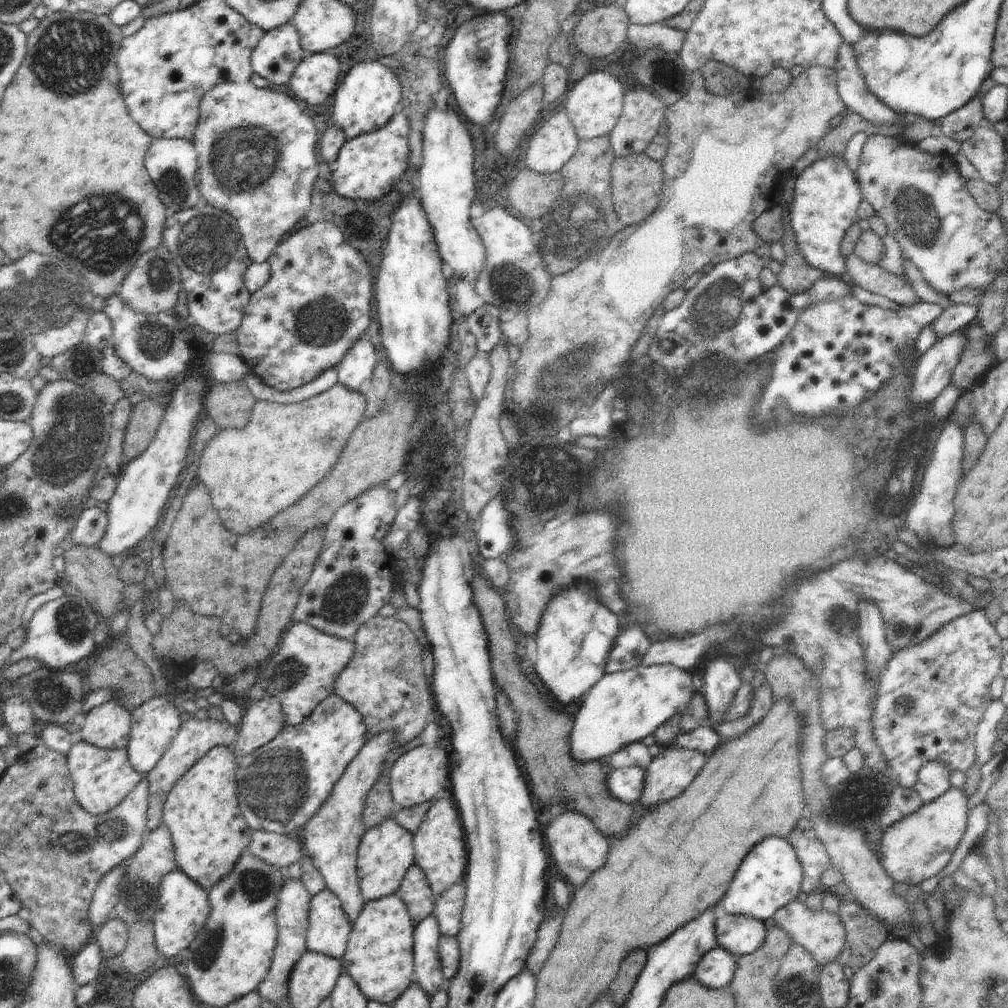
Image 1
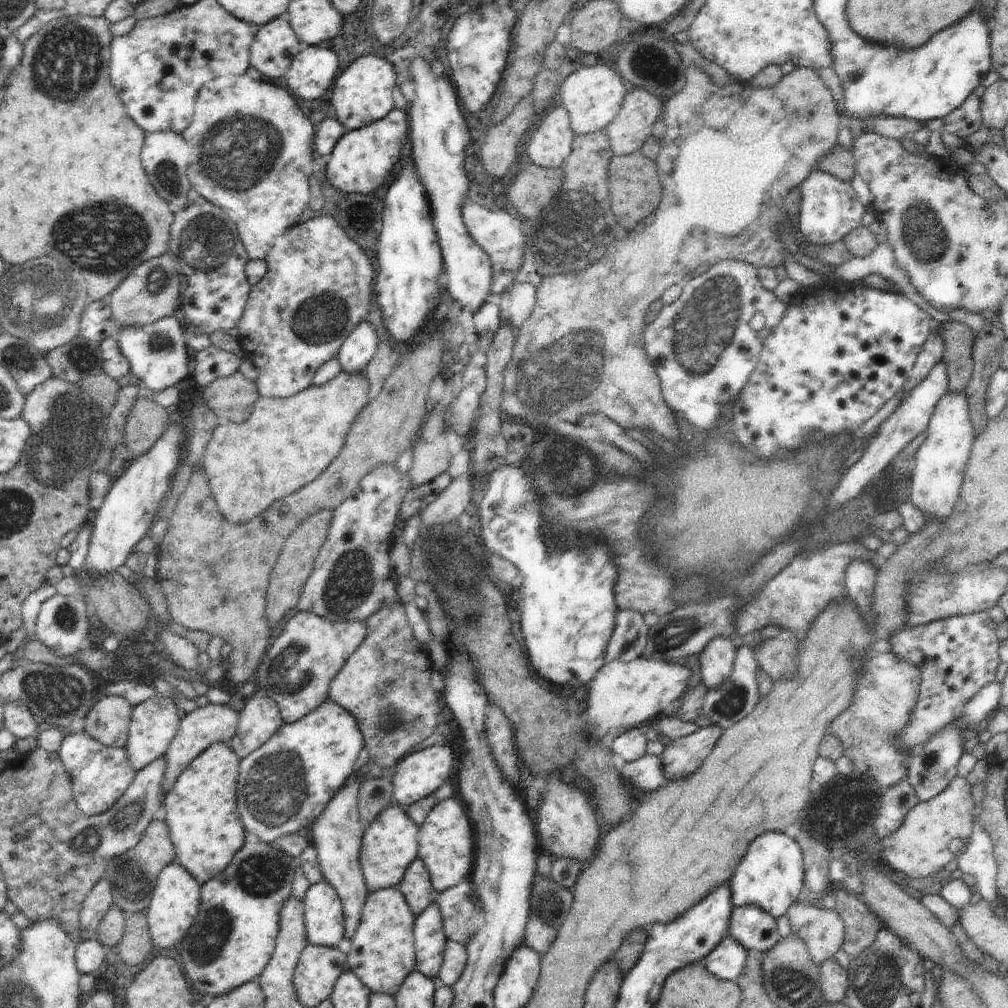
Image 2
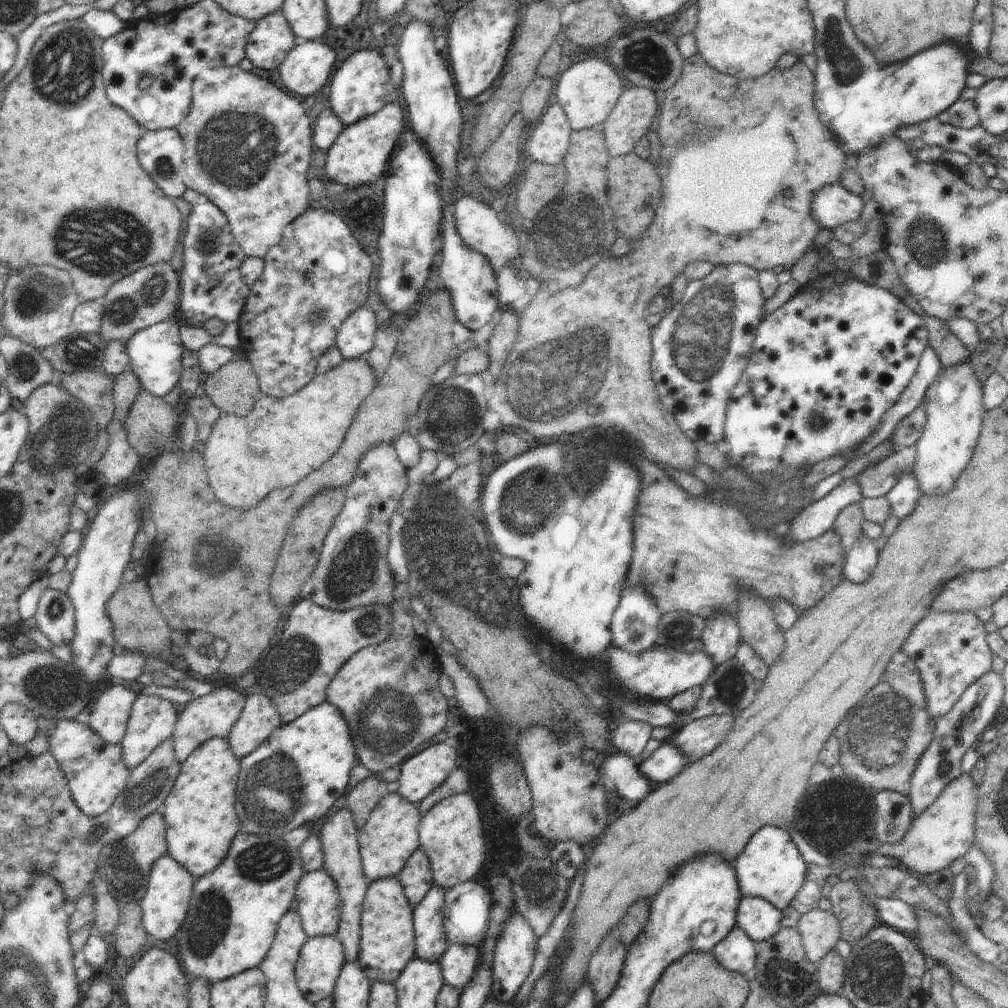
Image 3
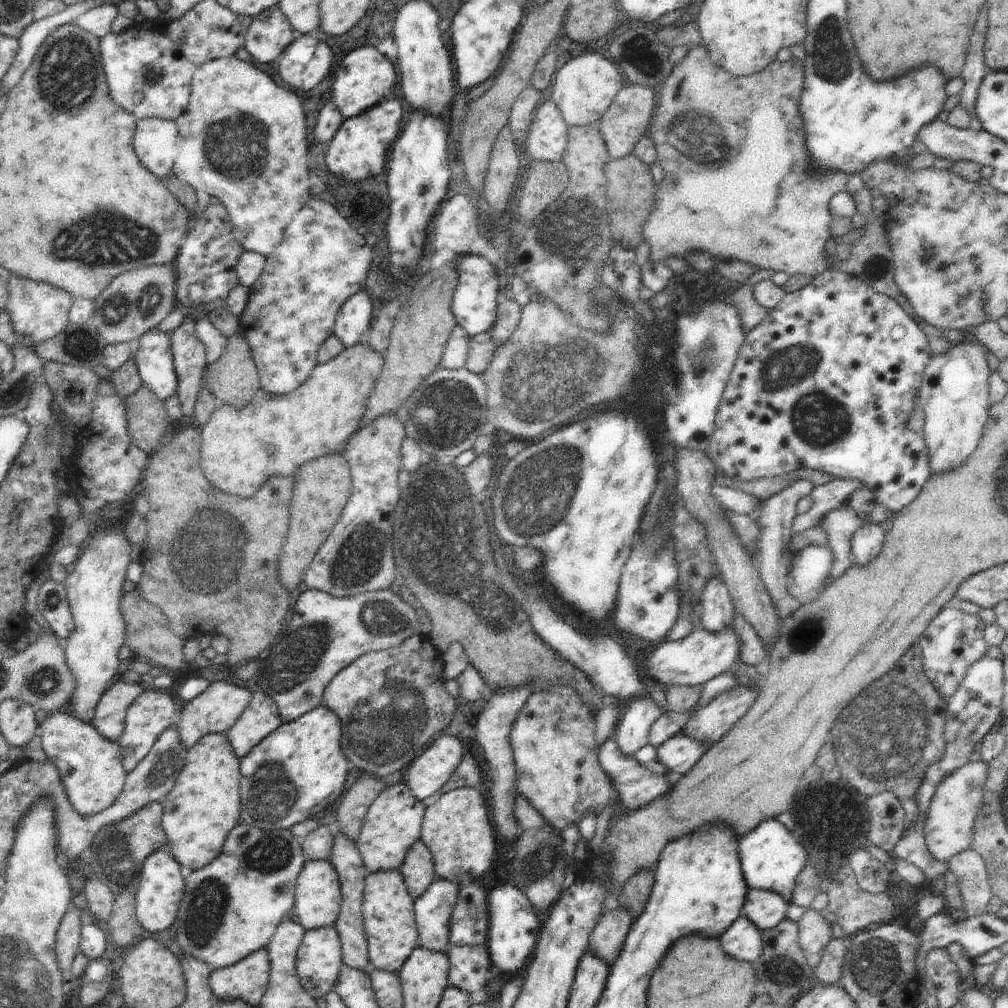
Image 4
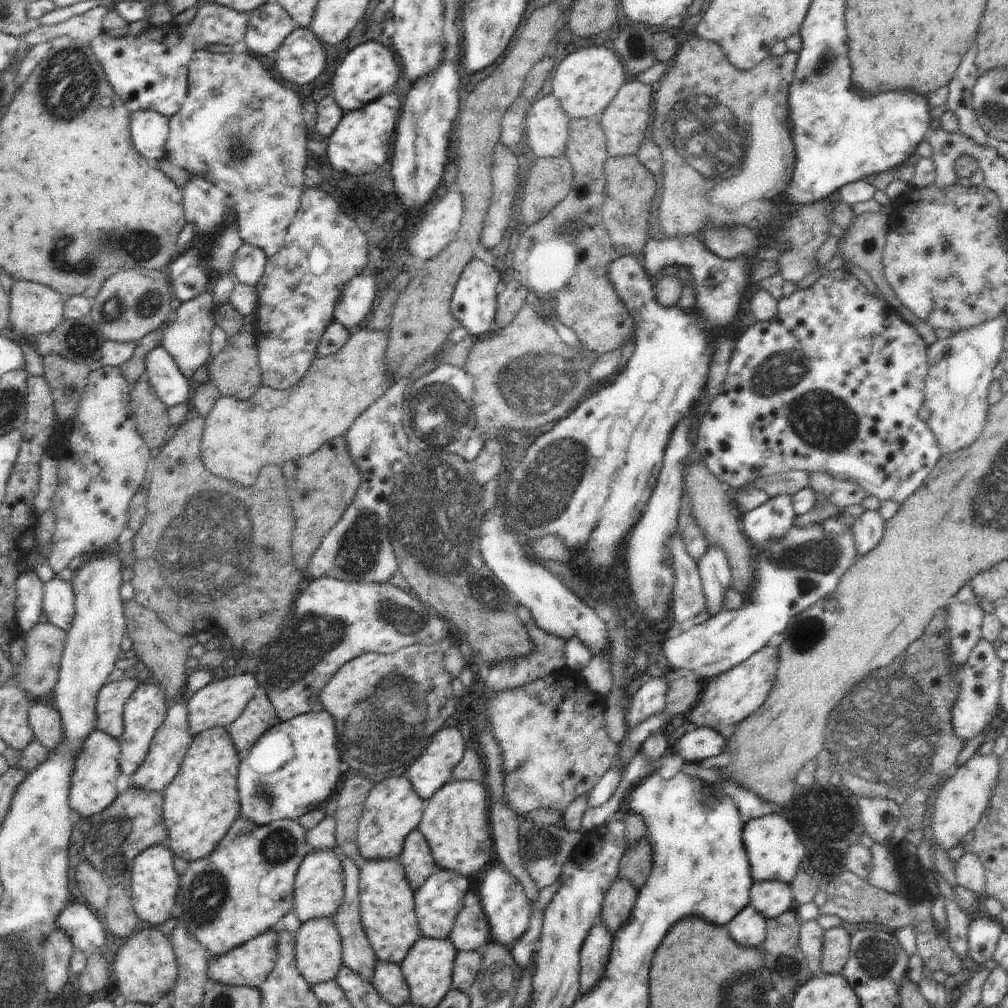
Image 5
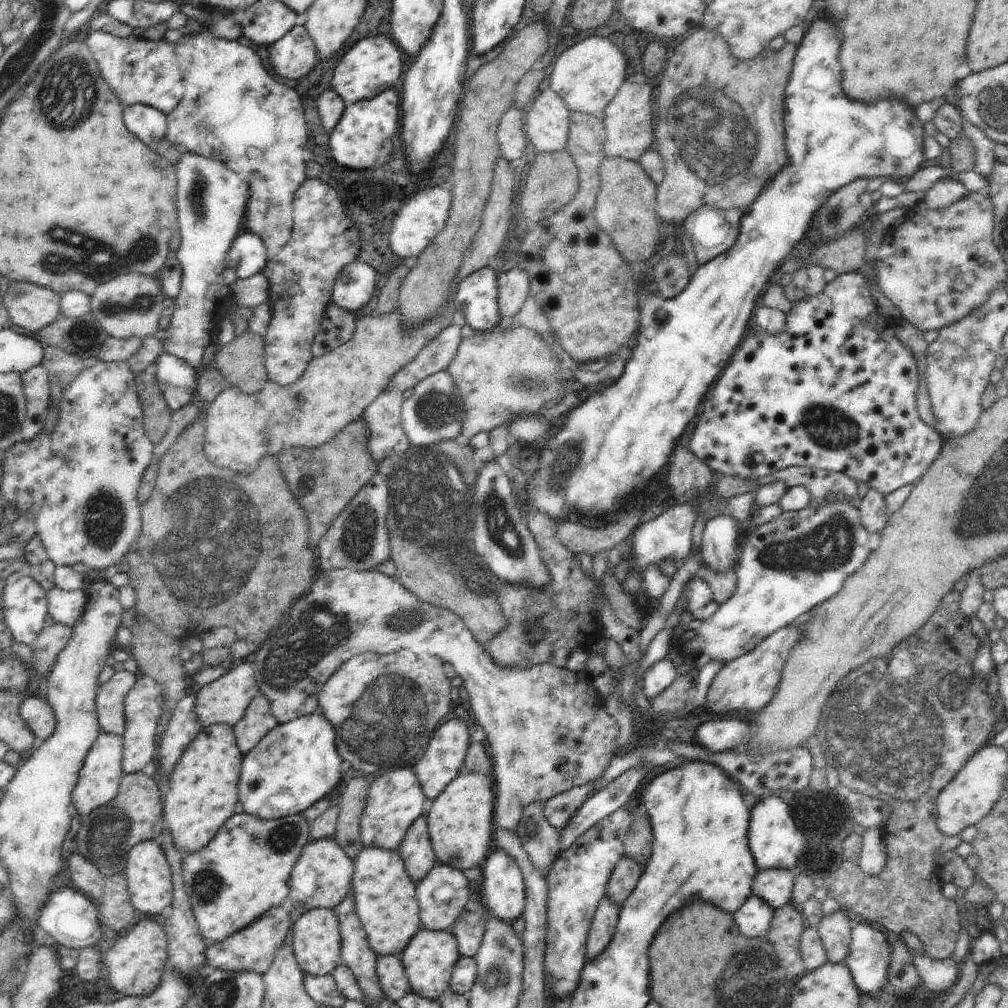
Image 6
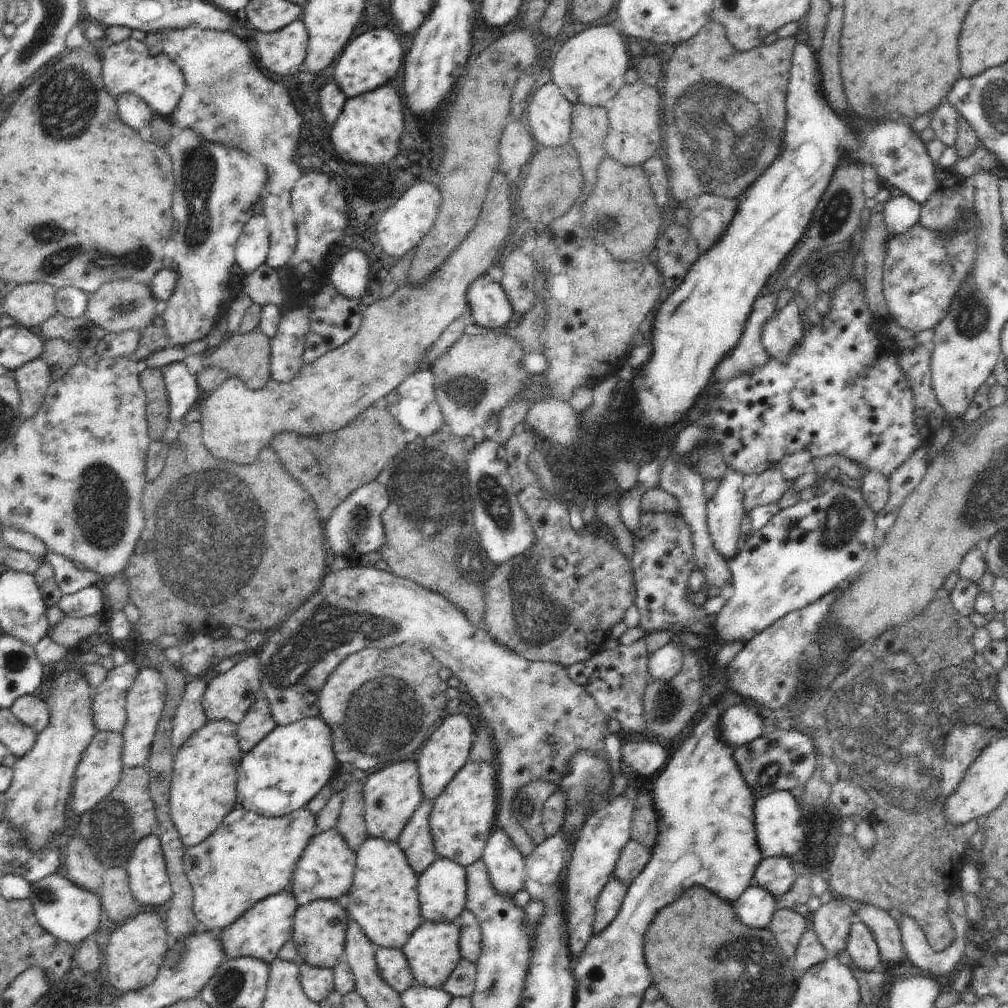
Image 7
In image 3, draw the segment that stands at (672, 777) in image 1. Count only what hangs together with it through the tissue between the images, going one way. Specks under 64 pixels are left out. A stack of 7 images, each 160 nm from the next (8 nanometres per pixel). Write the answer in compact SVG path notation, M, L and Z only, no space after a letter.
M728 713L696 719L676 732L671 743L681 749L688 764L692 764L710 754L728 736L734 724L728 720L734 720Z

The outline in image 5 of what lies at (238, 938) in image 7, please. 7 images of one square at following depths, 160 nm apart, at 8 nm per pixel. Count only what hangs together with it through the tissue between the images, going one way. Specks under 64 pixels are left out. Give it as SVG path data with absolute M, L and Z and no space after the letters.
M273 929L249 940L246 944L236 947L228 954L221 957L211 957L209 960L209 978L214 983L228 985L230 987L252 987L258 989L268 978L274 968L277 953L277 934Z

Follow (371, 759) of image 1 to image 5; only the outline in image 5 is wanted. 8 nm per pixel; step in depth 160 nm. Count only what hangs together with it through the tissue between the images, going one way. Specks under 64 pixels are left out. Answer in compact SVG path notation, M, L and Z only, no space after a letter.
M341 855L341 861L344 871L344 896L336 914L333 916L334 924L341 936L341 962L344 967L351 968L355 973L358 973L362 979L371 981L377 958L362 926L359 907L359 872L366 860L364 858L354 860Z

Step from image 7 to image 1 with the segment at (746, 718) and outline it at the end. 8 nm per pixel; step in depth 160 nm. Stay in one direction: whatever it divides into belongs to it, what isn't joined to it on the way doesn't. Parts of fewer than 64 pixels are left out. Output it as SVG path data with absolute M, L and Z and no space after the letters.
M642 767L613 769L606 779L610 794L615 799L633 805L644 788L646 771Z

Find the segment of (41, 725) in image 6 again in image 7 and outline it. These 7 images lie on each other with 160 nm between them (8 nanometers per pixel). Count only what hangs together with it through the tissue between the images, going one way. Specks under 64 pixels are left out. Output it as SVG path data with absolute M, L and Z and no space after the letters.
M32 695L20 697L9 709L18 720L30 725L36 734L40 734L48 726L50 720L48 702L38 697Z

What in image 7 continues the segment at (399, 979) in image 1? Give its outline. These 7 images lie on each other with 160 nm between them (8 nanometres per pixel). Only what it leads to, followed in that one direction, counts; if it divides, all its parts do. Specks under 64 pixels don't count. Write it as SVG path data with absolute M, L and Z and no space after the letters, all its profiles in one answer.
M368 836L355 853L357 854L355 873L352 886L342 900L344 909L348 916L352 917L362 927L364 934L375 945L389 949L401 949L410 940L414 931L426 921L421 913L417 889L419 877L412 870L406 860L406 855L400 850L397 843Z

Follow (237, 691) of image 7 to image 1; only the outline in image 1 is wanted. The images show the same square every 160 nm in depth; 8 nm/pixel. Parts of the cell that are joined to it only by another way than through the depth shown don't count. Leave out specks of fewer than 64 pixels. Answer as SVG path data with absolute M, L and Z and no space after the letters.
M194 716L186 717L181 724L178 734L174 737L170 748L162 755L156 766L146 775L150 786L148 789L148 810L147 823L145 828L145 838L147 834L160 826L163 822L163 804L166 802L168 793L174 788L179 778L186 774L194 764L204 758L214 747L232 747L236 740L239 726L231 725L226 721L217 721L207 718L199 720Z

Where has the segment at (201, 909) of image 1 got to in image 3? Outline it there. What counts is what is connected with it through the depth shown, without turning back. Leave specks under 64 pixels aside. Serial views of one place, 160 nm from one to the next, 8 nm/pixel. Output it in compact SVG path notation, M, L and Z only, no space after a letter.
M166 854L160 857L153 865L147 884L144 898L139 902L142 907L142 924L152 940L170 940L180 930L186 915L192 896L196 879L172 856Z

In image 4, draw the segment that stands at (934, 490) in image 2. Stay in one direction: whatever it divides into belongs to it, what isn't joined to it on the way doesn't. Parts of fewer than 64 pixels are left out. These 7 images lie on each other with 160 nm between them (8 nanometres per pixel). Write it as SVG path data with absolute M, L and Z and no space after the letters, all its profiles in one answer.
M980 342L958 343L944 355L932 355L925 368L918 406L925 412L922 436L932 475L943 475L966 462L976 450L989 419L989 376L986 346Z

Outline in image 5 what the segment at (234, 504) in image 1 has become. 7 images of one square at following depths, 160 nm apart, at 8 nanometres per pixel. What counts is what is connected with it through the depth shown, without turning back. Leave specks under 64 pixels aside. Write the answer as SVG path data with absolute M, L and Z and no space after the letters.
M389 328L381 331L356 329L352 331L348 342L333 355L314 359L300 382L288 390L277 391L266 385L252 397L238 401L234 397L220 397L205 417L201 440L201 459L212 474L232 478L244 486L252 486L257 481L263 466L288 466L290 462L315 453L330 439L345 435L350 425L375 400L378 400L391 382L386 371L385 352L388 346Z

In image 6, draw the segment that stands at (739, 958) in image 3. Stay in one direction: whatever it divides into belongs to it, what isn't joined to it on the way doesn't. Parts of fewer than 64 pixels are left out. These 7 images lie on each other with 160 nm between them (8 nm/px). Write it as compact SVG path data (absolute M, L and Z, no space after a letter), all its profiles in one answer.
M750 895L748 900L734 913L739 931L748 938L761 939L770 930L773 919L773 908L756 895Z

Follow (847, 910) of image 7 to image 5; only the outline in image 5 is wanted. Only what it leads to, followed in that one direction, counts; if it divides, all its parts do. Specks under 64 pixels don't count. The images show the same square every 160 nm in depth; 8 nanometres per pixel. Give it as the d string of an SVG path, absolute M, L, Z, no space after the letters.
M842 925L825 931L819 973L835 975L841 972L849 959L851 935Z

